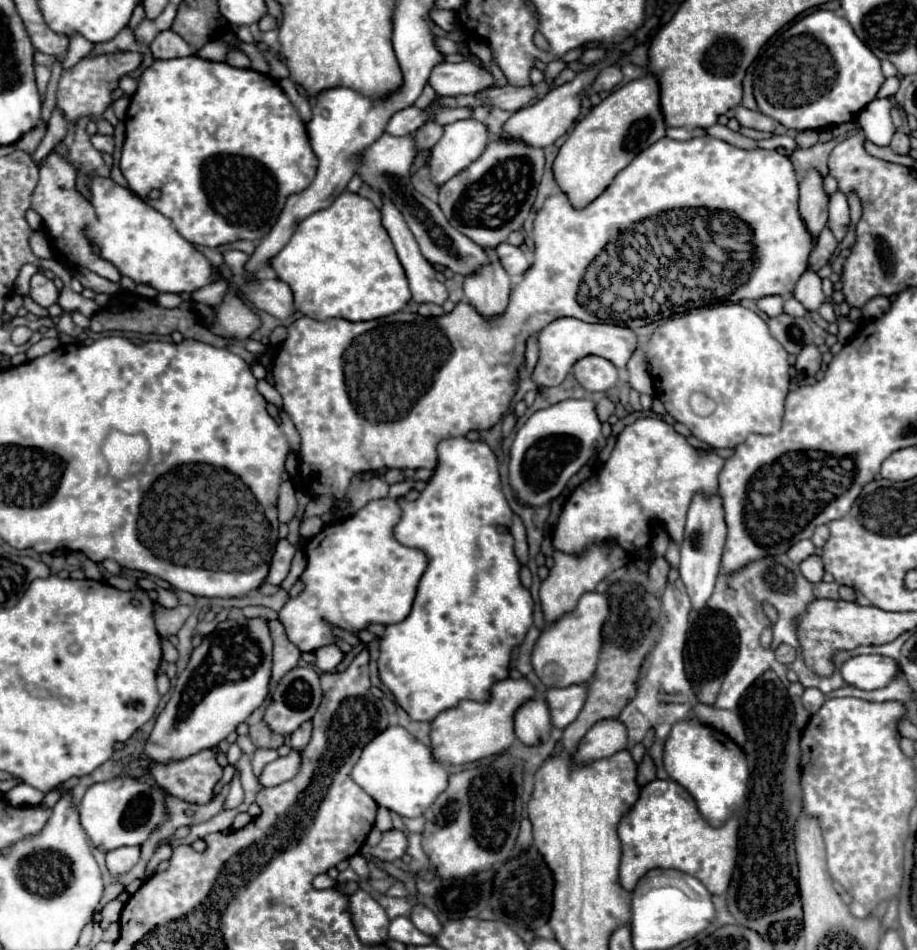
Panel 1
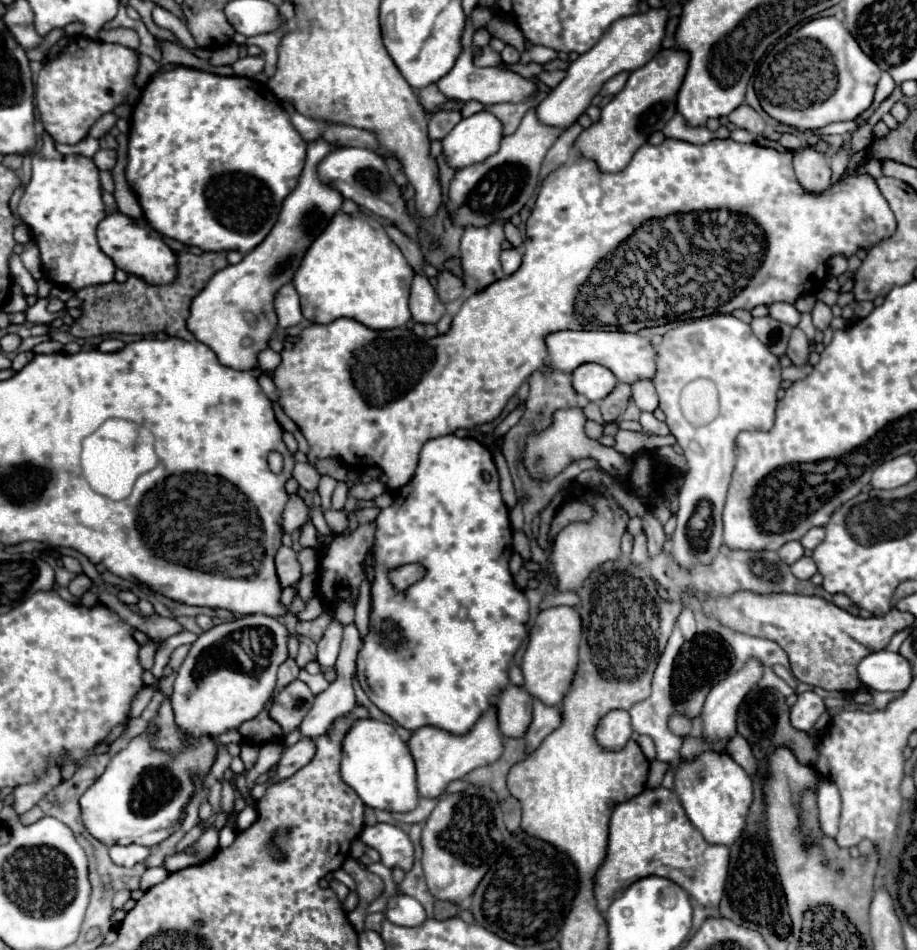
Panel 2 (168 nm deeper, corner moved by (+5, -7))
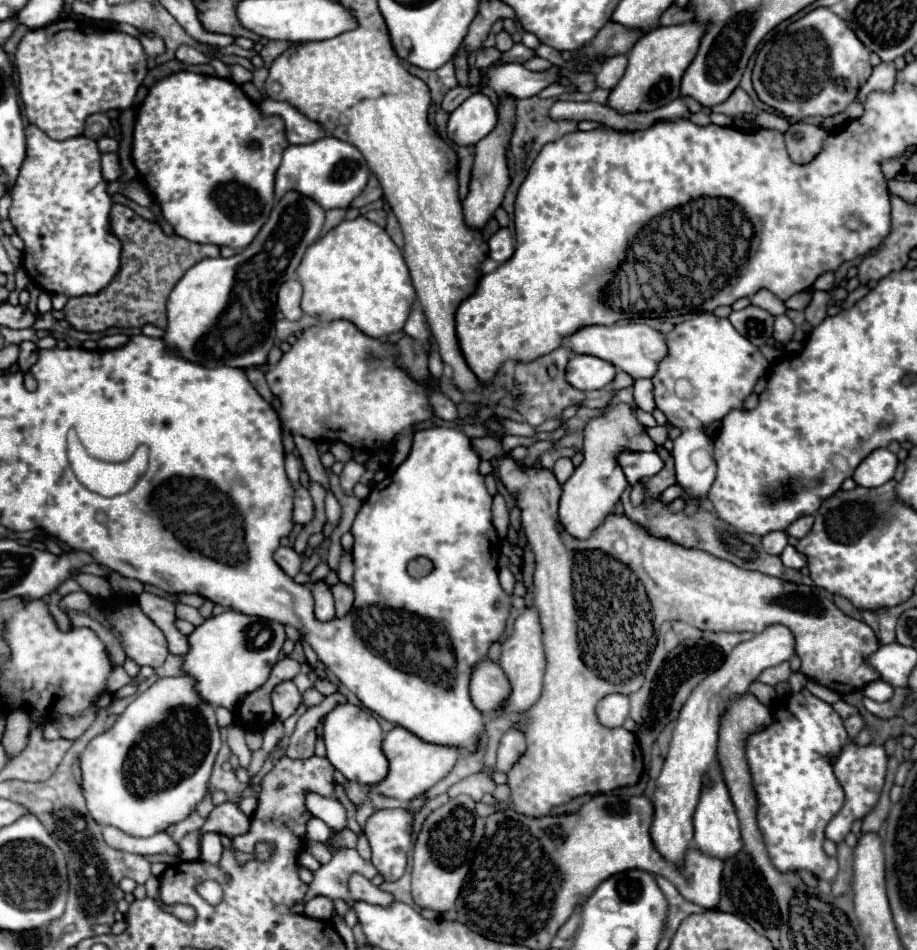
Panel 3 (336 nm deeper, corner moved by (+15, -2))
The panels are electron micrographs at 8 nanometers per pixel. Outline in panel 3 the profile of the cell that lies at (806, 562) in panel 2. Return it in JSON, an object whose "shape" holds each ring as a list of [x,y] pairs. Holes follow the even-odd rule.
{"shape":[[[788,545],[788,547],[782,551],[780,559],[782,559],[782,563],[784,563],[786,567],[790,567],[790,569],[802,569],[802,567],[806,565],[806,555],[802,555],[800,551],[796,551],[792,545]]]}

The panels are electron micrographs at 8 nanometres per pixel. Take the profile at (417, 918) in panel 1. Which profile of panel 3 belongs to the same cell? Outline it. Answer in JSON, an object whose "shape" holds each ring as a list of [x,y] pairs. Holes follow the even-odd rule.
{"shape":[[[352,875],[350,877],[350,893],[356,901],[366,901],[366,903],[380,905],[380,907],[390,907],[394,903],[392,893],[382,891],[380,887],[376,887],[372,881],[368,881],[362,875]]]}

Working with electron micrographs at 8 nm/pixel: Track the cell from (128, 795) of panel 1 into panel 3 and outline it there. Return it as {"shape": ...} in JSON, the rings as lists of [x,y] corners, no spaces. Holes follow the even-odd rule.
{"shape":[[[188,675],[164,677],[164,679],[156,681],[148,691],[140,693],[128,705],[128,709],[116,719],[116,723],[108,731],[104,731],[102,735],[94,737],[88,743],[86,751],[82,753],[82,759],[80,759],[80,767],[82,767],[82,793],[84,793],[84,799],[86,799],[88,813],[94,817],[94,821],[98,825],[112,825],[112,827],[116,827],[116,829],[120,829],[120,831],[124,831],[124,833],[128,833],[132,837],[150,837],[150,835],[154,835],[158,831],[164,831],[166,827],[176,825],[182,819],[186,819],[194,811],[194,807],[204,799],[204,795],[208,791],[206,785],[208,785],[208,779],[210,779],[210,773],[212,773],[212,765],[214,765],[214,757],[216,757],[218,749],[220,749],[220,729],[216,725],[216,715],[214,715],[212,705],[204,703],[196,695],[196,691],[192,687],[192,679],[188,679]]]}

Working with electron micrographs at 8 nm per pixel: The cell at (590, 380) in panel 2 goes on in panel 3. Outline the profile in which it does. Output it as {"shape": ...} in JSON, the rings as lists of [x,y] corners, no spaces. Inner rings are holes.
{"shape":[[[572,355],[566,367],[566,381],[580,391],[598,391],[612,383],[616,369],[592,355]]]}

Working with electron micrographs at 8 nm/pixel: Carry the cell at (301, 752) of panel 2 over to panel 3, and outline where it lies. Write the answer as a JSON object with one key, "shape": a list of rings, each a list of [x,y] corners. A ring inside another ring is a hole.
{"shape":[[[332,693],[328,695],[318,707],[310,707],[296,723],[296,729],[290,737],[286,755],[292,759],[308,759],[314,755],[314,743],[316,743],[316,725],[318,721],[328,715],[336,705],[348,703],[344,695]]]}

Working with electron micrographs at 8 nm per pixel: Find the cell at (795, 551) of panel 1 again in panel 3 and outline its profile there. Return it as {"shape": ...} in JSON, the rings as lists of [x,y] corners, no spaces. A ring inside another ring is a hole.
{"shape":[[[772,531],[762,537],[762,545],[770,555],[780,555],[788,545],[788,535],[784,531]]]}

